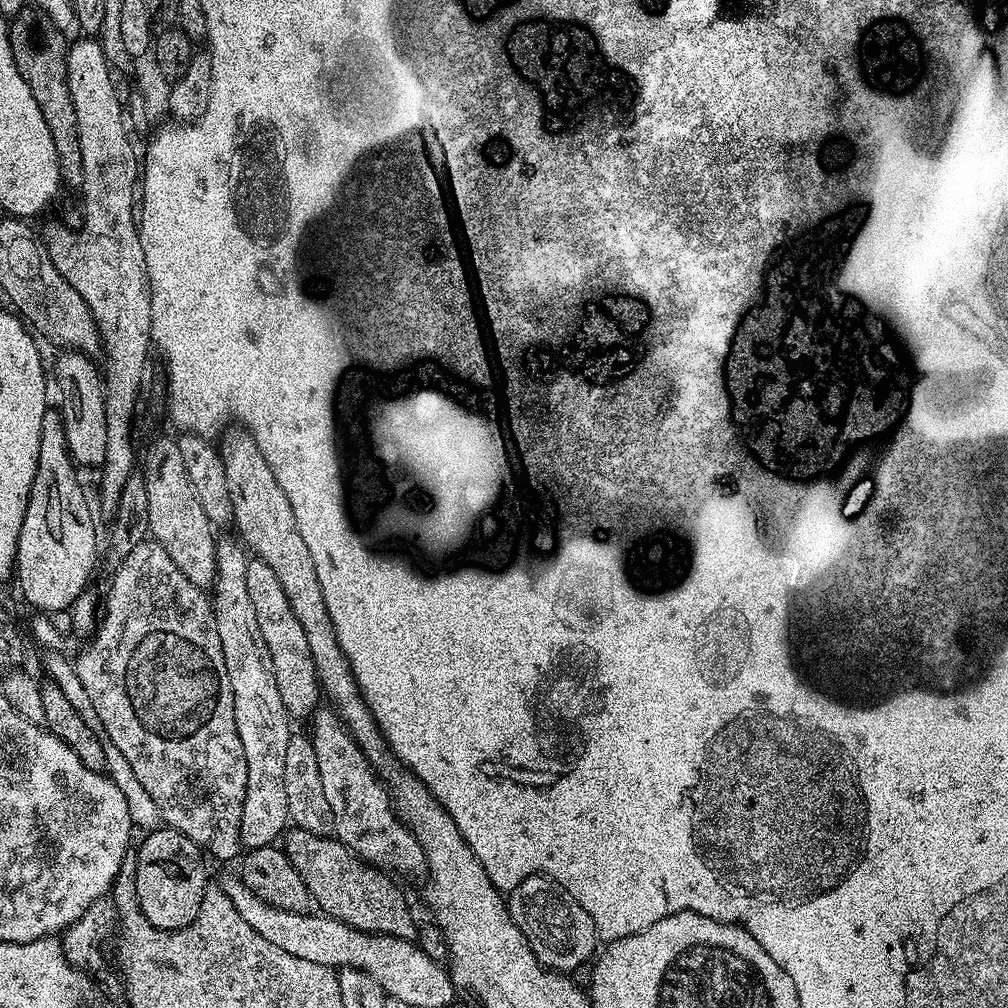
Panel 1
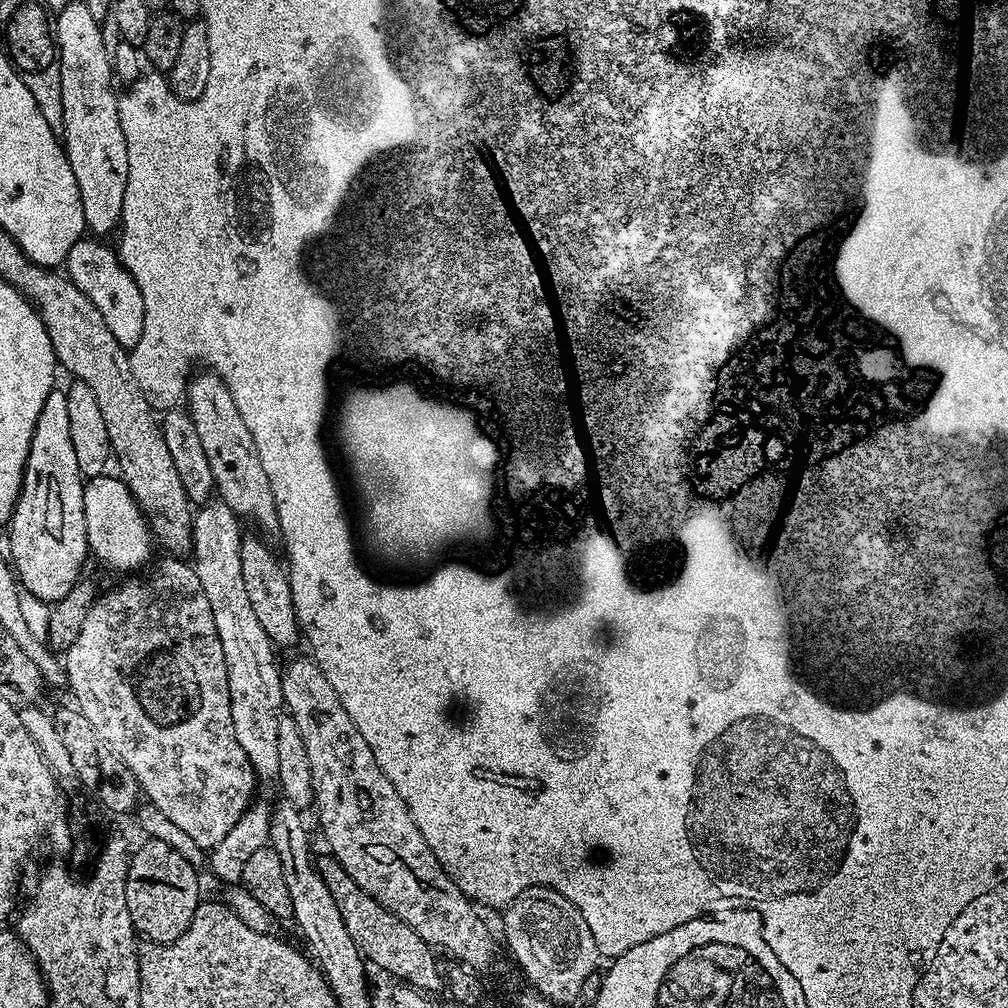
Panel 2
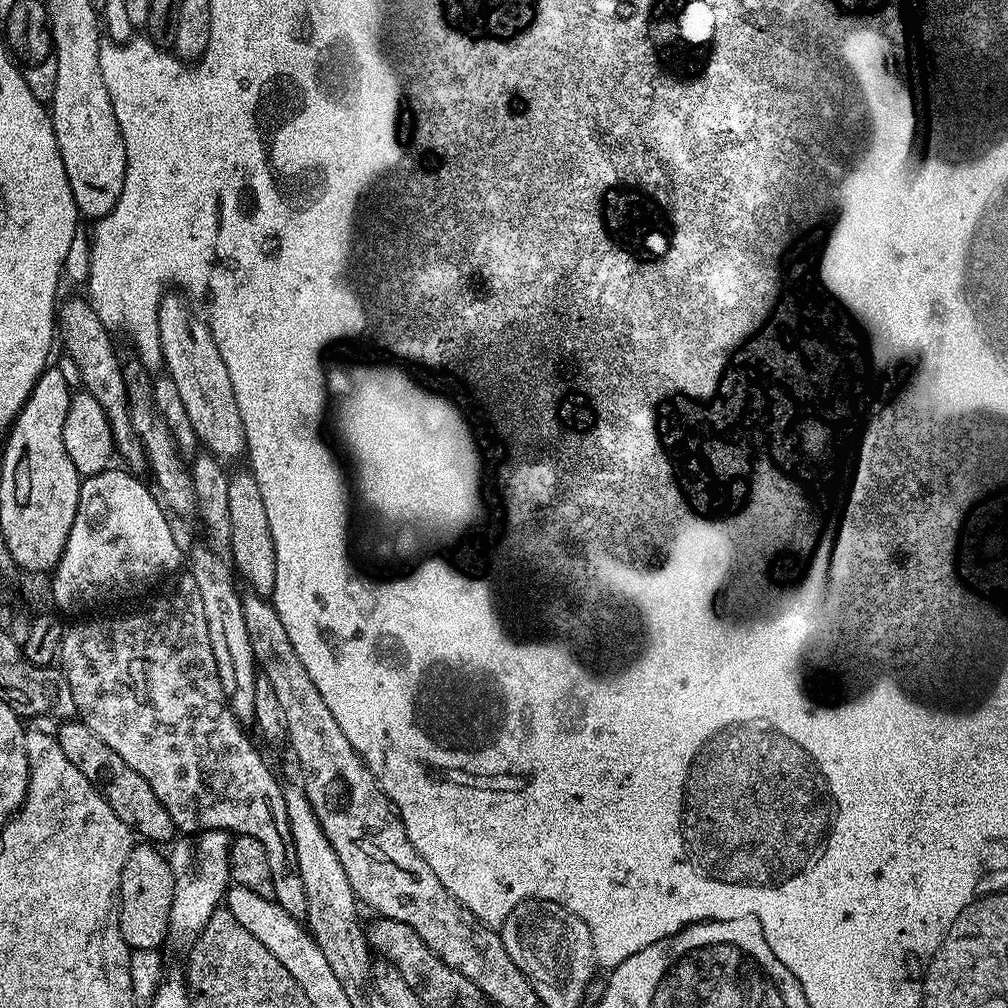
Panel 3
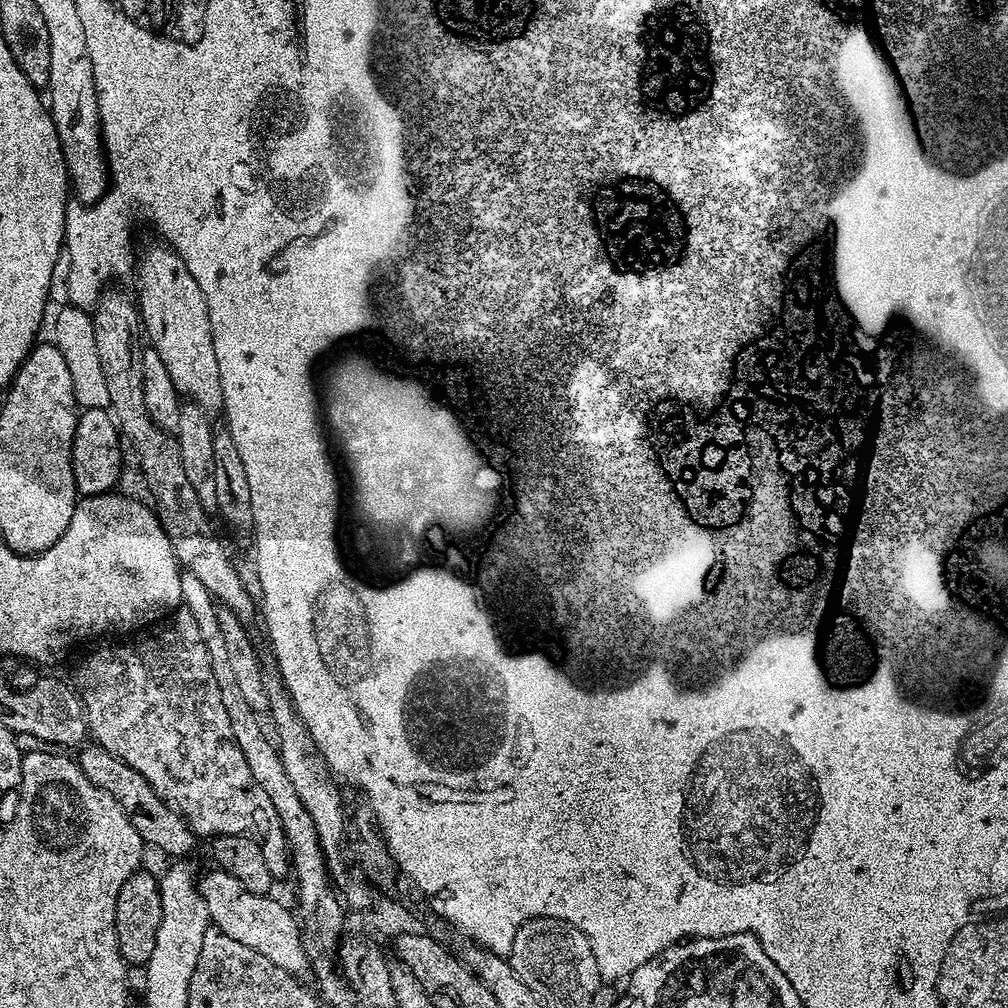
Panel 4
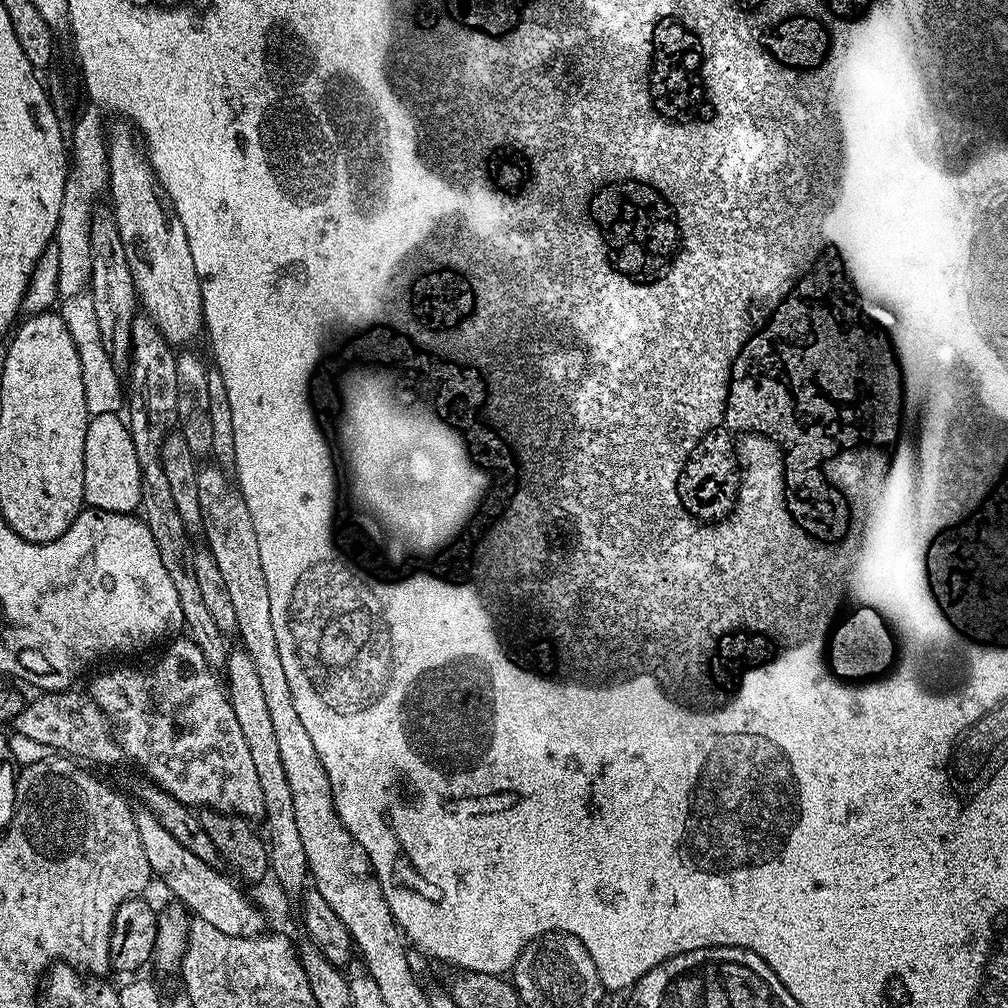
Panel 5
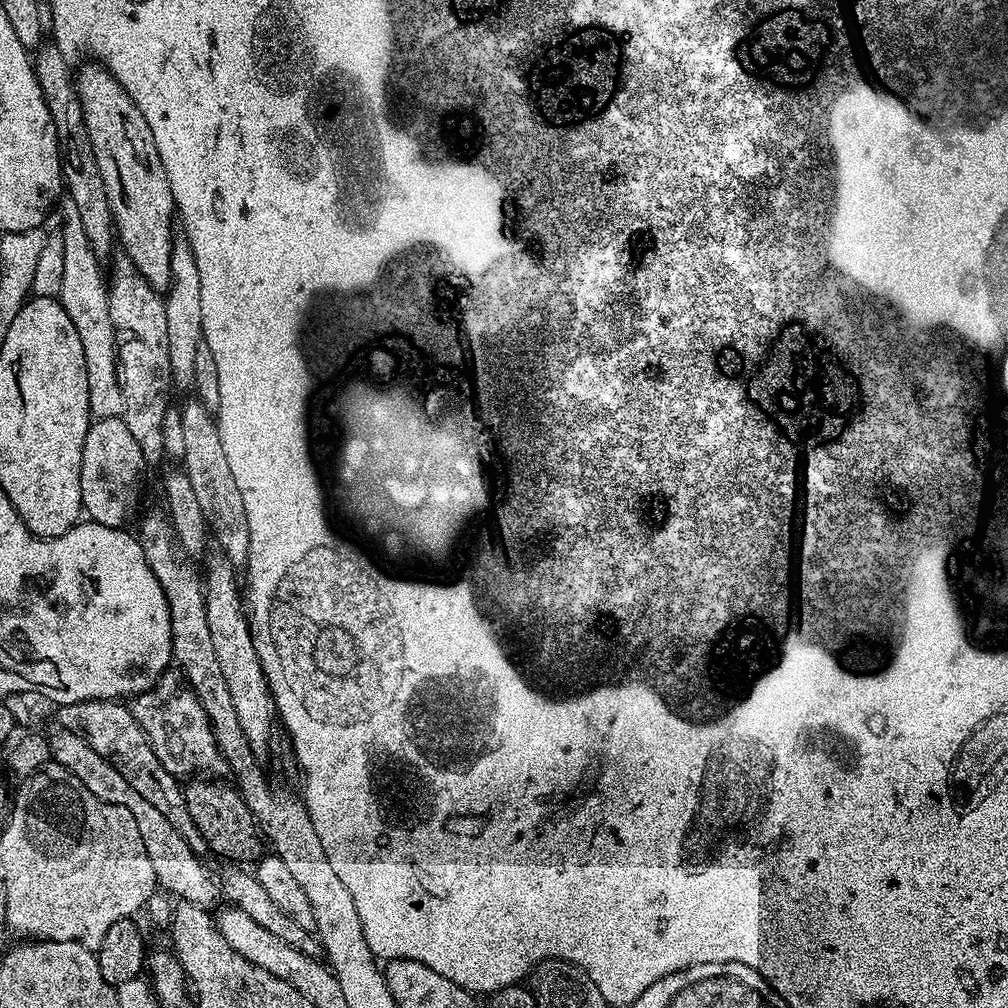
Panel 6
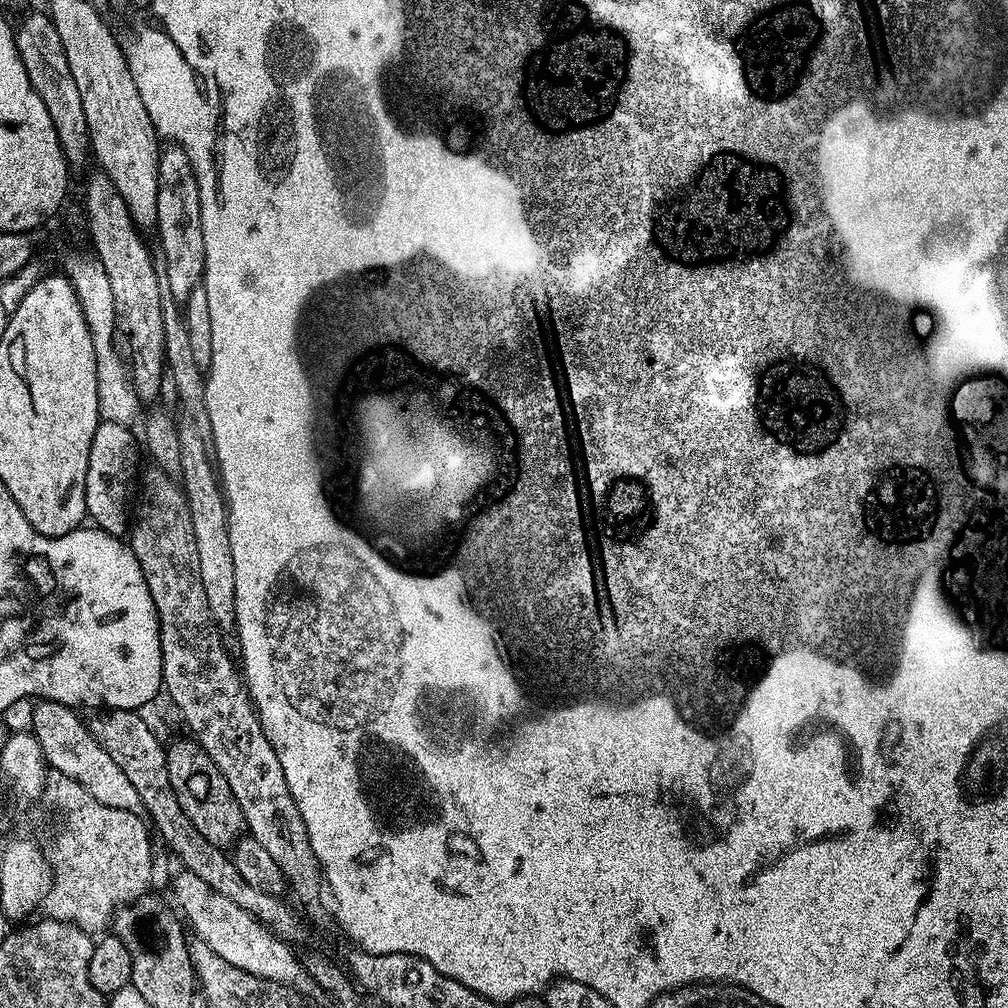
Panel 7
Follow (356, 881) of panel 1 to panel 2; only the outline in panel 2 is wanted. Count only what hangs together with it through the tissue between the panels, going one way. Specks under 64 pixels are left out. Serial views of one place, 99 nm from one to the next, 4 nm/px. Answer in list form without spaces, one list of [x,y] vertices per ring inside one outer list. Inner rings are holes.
[[[324,854],[324,857],[315,861],[317,872],[326,882],[332,897],[336,899],[338,910],[342,914],[342,922],[354,938],[361,956],[369,965],[377,964],[384,972],[389,972],[392,976],[397,976],[397,981],[413,988],[419,988],[426,994],[436,994],[442,988],[442,968],[436,965],[437,953],[406,922],[402,922],[386,906],[382,906],[370,894],[366,894],[346,874],[346,870],[331,855]]]

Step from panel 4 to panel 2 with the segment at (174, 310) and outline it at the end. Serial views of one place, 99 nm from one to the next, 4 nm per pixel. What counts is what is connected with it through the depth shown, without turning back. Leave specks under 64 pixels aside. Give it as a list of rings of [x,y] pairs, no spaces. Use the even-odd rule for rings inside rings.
[[[215,374],[200,376],[187,385],[186,411],[192,417],[194,430],[202,441],[202,450],[210,461],[210,470],[214,474],[215,491],[219,499],[230,506],[241,517],[253,520],[265,533],[275,533],[280,522],[276,513],[276,499],[270,478],[258,458],[250,426],[242,418],[230,390],[223,380]],[[196,380],[196,381],[195,381]],[[188,404],[188,405],[187,405]],[[268,531],[268,532],[267,532]]]

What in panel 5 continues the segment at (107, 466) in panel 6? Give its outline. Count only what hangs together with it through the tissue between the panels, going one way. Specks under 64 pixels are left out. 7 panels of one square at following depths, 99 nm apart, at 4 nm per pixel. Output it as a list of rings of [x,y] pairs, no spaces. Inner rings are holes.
[[[117,413],[91,417],[84,447],[84,502],[98,512],[135,513],[140,505],[145,477],[140,475],[138,457],[127,423]]]

